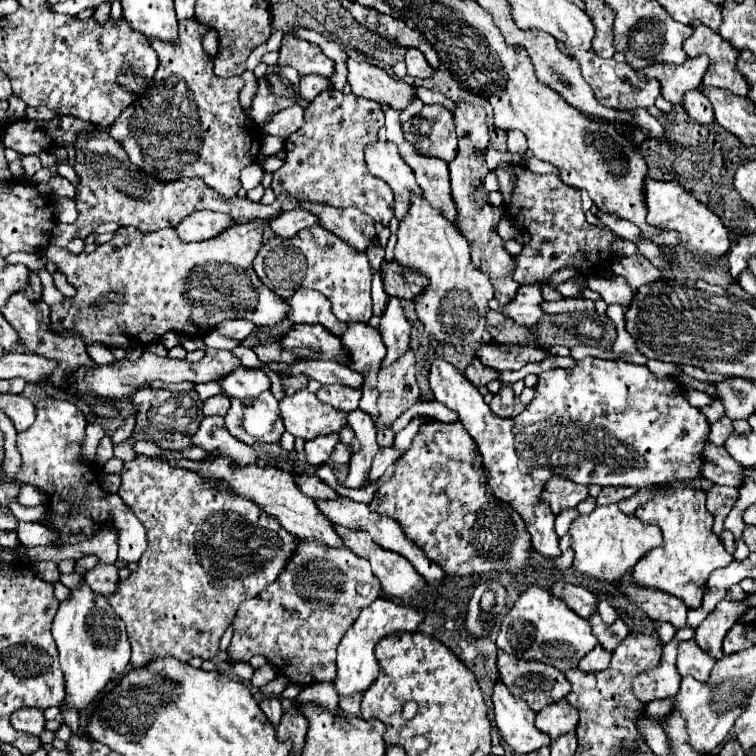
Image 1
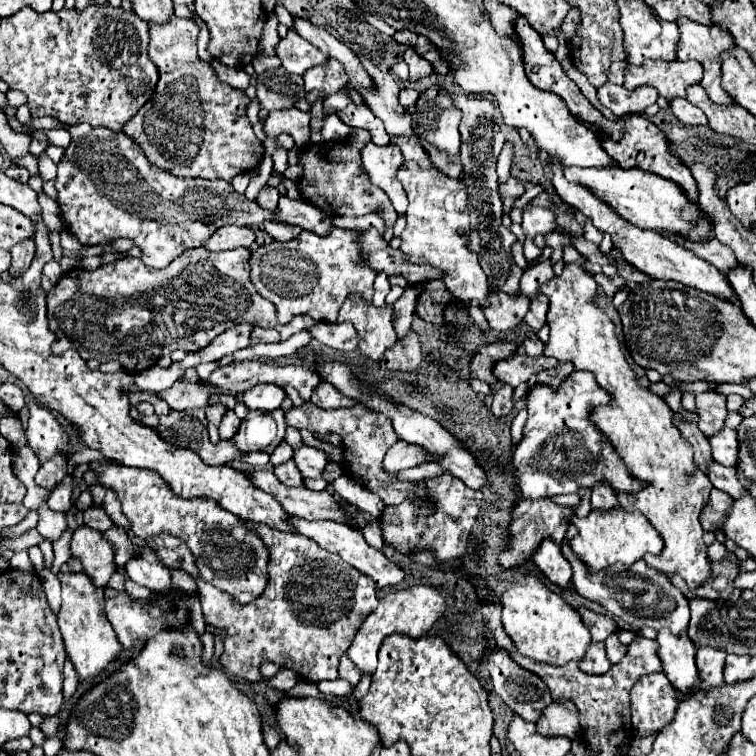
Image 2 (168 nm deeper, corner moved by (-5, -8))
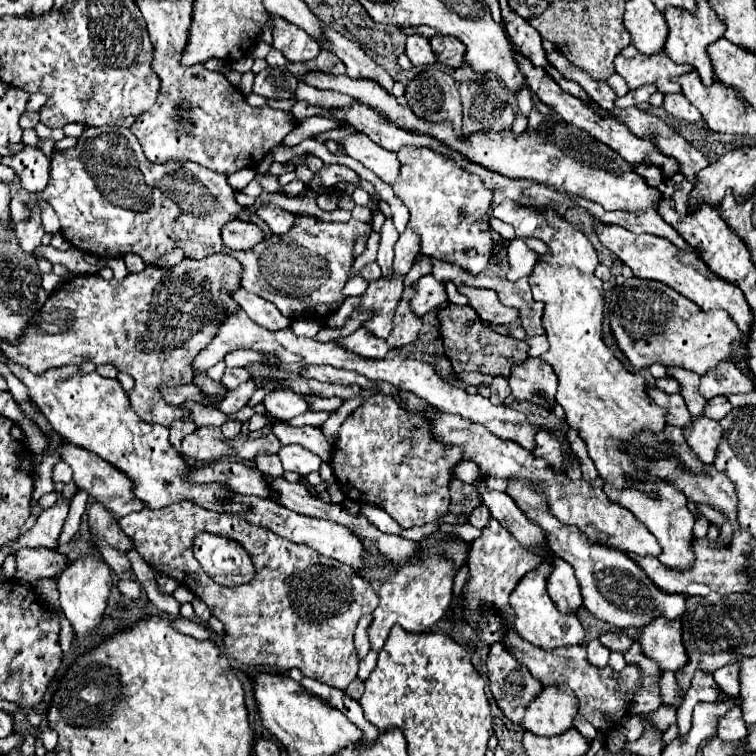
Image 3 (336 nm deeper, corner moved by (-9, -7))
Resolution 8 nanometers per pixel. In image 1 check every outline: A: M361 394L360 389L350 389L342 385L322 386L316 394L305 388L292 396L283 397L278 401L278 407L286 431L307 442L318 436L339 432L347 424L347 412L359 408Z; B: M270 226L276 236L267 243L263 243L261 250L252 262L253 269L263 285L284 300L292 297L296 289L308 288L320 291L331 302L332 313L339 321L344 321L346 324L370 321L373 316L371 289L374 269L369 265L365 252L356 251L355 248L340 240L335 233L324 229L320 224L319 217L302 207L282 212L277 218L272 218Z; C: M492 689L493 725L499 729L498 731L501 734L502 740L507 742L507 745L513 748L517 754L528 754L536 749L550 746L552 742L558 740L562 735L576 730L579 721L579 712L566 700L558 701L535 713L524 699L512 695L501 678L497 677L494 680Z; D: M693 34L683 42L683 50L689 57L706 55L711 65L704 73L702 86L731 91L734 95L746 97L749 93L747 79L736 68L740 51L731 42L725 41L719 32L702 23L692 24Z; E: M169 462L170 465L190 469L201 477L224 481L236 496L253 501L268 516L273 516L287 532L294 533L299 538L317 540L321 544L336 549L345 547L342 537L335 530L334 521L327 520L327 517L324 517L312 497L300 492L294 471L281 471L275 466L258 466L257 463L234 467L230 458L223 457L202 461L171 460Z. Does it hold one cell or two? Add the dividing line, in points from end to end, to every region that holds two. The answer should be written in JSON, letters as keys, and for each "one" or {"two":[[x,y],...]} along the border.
{"A":{"two":[[316,394],[323,403],[346,412]]},"B":{"two":[[319,224],[303,228],[292,237],[276,236]]},"C":{"two":[[535,713],[533,723],[551,742]]},"D":"one","E":"one"}

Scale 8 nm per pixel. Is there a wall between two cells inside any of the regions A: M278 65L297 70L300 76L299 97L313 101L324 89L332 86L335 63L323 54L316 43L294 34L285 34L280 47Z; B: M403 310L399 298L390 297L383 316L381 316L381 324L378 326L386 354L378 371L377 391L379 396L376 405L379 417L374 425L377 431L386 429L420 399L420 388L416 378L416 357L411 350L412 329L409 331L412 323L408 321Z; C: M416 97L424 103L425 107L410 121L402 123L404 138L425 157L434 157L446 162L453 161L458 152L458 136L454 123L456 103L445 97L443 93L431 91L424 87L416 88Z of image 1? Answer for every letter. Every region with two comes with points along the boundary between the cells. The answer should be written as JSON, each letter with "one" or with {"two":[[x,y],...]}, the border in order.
{"A":{"two":[[300,78],[307,74],[318,74],[325,76],[330,81]]},"B":{"two":[[410,349],[407,349],[390,364],[381,366]]},"C":{"two":[[425,105],[442,105],[453,114]]}}

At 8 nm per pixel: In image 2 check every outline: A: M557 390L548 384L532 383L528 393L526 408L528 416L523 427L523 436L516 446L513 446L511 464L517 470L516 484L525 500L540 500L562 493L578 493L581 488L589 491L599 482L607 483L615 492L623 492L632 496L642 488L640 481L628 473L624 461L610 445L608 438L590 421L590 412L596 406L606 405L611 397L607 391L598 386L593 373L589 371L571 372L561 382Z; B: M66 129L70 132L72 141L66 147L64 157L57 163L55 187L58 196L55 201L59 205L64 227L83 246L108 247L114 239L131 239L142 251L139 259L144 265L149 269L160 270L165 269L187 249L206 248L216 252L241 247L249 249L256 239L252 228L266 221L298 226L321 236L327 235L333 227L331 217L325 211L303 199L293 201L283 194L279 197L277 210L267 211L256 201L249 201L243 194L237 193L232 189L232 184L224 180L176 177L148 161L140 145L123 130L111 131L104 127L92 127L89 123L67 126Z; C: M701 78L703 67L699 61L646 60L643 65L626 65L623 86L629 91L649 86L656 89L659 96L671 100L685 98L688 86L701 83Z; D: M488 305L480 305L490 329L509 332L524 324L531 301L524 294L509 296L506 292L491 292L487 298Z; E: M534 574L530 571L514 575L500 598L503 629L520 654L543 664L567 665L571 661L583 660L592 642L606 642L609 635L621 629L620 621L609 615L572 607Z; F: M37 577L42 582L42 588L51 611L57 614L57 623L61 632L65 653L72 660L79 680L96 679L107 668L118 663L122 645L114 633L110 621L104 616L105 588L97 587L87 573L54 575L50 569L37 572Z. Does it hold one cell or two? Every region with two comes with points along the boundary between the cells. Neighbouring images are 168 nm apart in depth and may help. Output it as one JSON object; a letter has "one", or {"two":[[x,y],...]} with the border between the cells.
{"A":"one","B":{"two":[[251,228],[233,223],[223,224],[205,242],[205,247]]},"C":"one","D":"one","E":{"two":[[577,608],[581,621],[588,629],[590,638],[593,641]]},"F":{"two":[[57,575],[60,584],[60,608],[57,613]]}}

